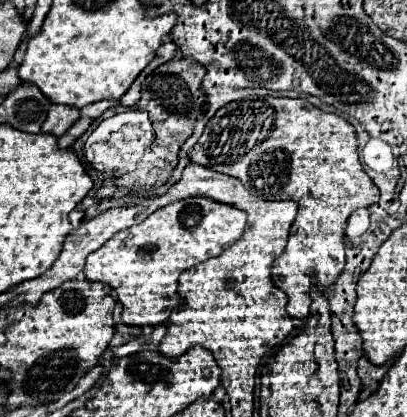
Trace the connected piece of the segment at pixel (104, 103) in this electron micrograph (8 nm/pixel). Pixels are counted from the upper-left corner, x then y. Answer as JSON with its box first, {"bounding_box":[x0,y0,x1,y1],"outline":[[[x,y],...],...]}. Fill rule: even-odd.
{"bounding_box":[81,100,117,118],"outline":[[[101,100],[101,102],[95,102],[95,104],[87,104],[83,110],[81,110],[81,116],[87,116],[87,118],[99,118],[107,108],[111,108],[111,106],[115,106],[117,102],[113,102],[113,100]]]}

